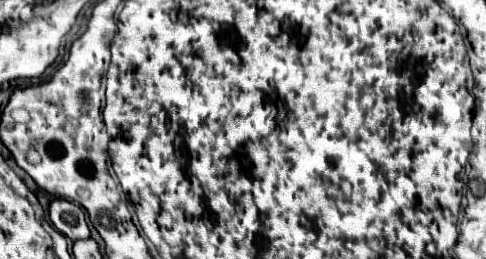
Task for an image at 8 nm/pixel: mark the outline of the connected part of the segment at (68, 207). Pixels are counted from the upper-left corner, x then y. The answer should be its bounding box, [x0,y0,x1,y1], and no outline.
[48,199,90,241]

